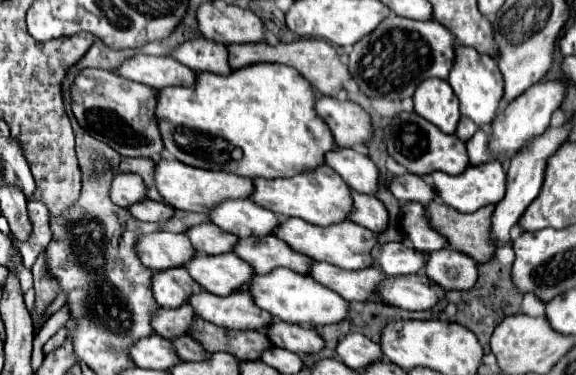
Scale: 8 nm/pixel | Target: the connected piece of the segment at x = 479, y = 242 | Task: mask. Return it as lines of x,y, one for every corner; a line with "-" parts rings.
430,201
426,205
426,219
434,231
444,235
450,247
472,257
476,263
486,263
494,257
494,245
490,243
490,215
494,205
484,205
474,213
460,213
444,203

